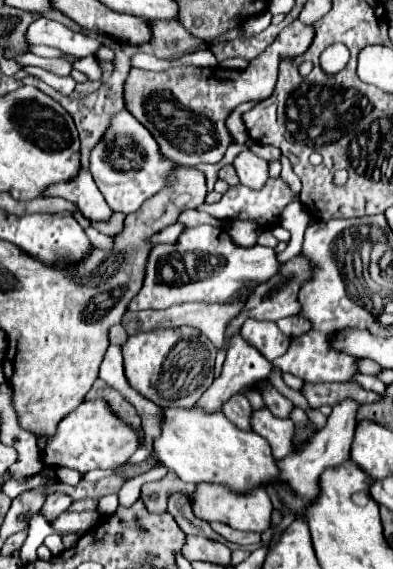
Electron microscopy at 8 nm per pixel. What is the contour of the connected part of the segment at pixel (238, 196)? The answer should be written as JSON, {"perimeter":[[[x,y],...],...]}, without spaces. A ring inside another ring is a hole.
{"perimeter":[[[268,179],[260,191],[246,189],[244,185],[230,187],[218,203],[200,209],[216,219],[254,219],[260,225],[276,225],[282,209],[294,199],[282,179]]]}

